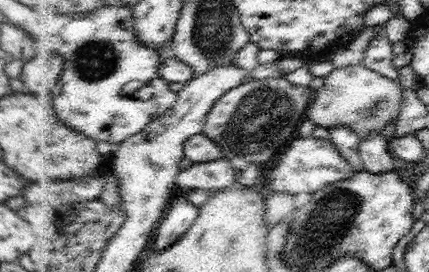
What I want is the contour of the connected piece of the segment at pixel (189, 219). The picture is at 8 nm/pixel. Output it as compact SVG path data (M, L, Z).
M185 194L176 195L157 230L155 252L164 252L164 249L176 245L180 237L184 237L192 229L200 216L200 211L201 208Z

